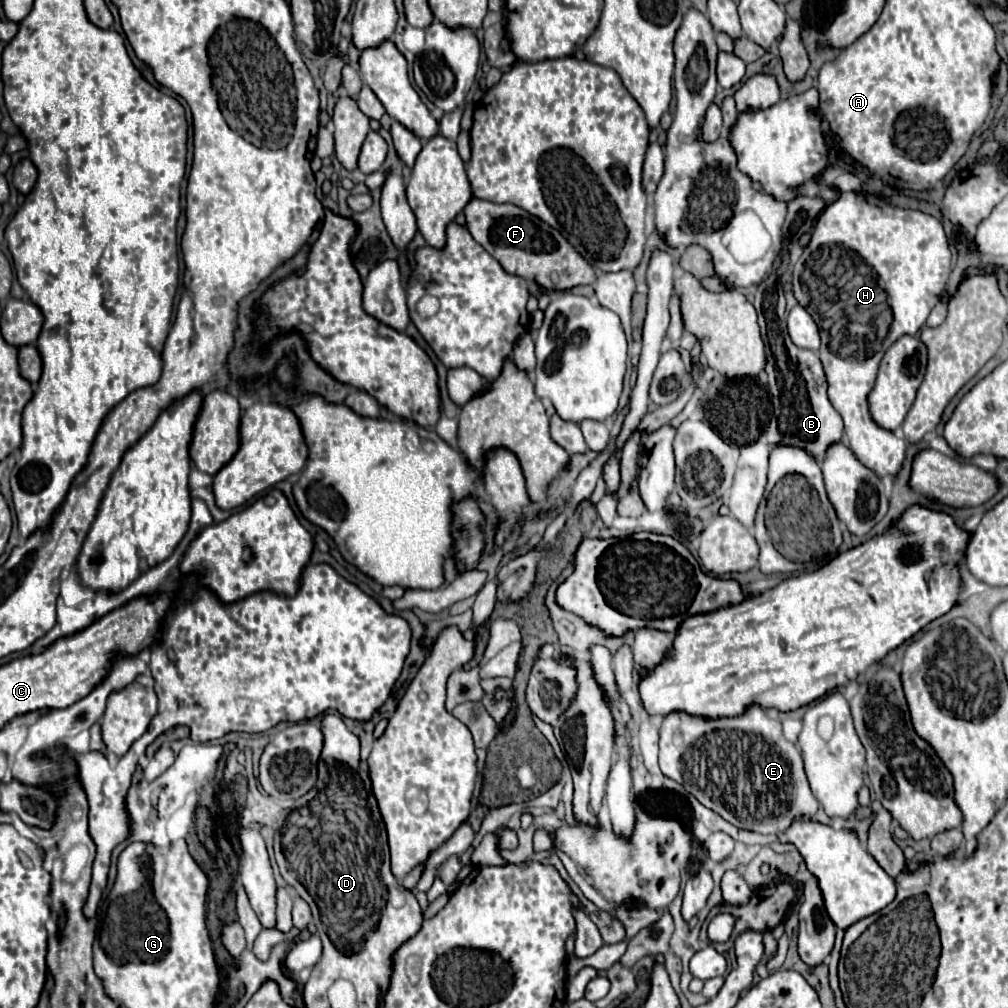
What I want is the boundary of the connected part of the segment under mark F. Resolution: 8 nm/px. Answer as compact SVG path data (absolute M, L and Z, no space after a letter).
M472 199L466 209L466 225L476 243L480 243L508 273L520 275L524 279L534 279L544 289L566 291L576 285L592 285L594 271L592 267L574 251L574 247L544 221L536 219L528 211L504 203L492 203L482 199Z

